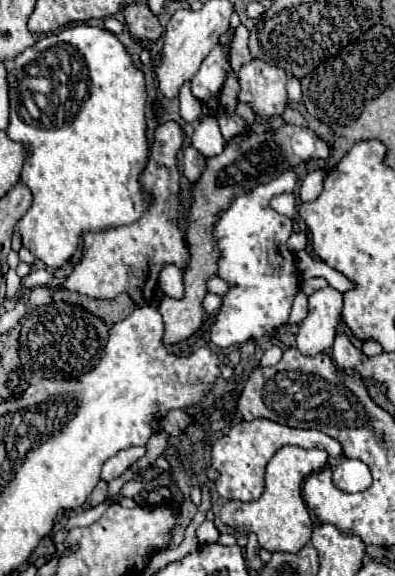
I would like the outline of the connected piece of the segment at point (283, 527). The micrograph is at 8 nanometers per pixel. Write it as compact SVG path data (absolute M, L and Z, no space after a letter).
M296 445L282 447L280 451L274 453L274 457L266 467L266 491L262 493L262 497L250 503L228 501L220 511L220 519L228 527L244 535L256 533L260 547L268 549L270 553L300 551L310 541L314 529L308 507L302 499L302 483L310 473L324 469L326 461L328 461L328 453L322 449L302 449Z

